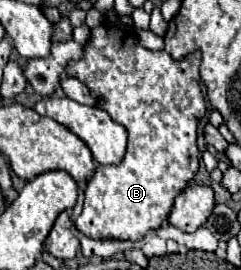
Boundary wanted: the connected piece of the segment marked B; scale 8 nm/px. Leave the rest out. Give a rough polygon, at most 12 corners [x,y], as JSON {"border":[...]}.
{"border":[[122,24],[70,62],[128,130],[76,228],[142,240],[200,162],[198,50],[172,60]]}

